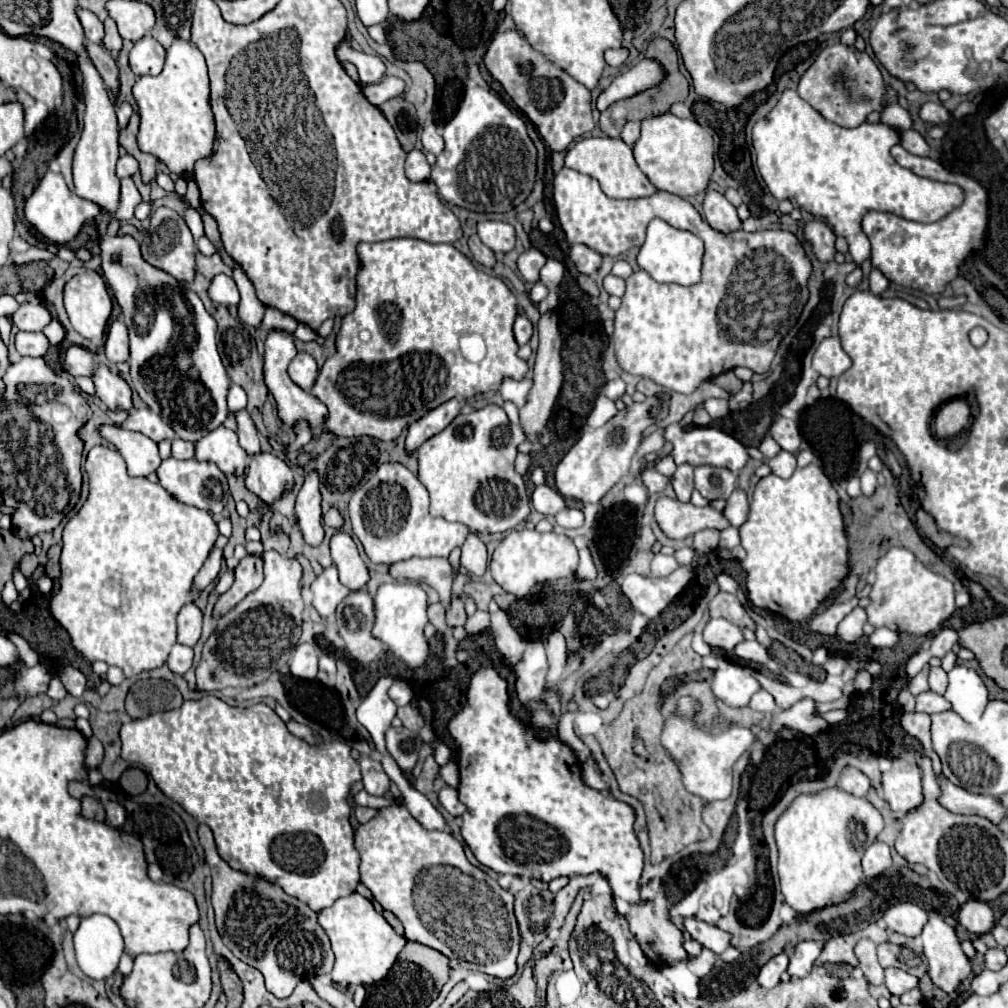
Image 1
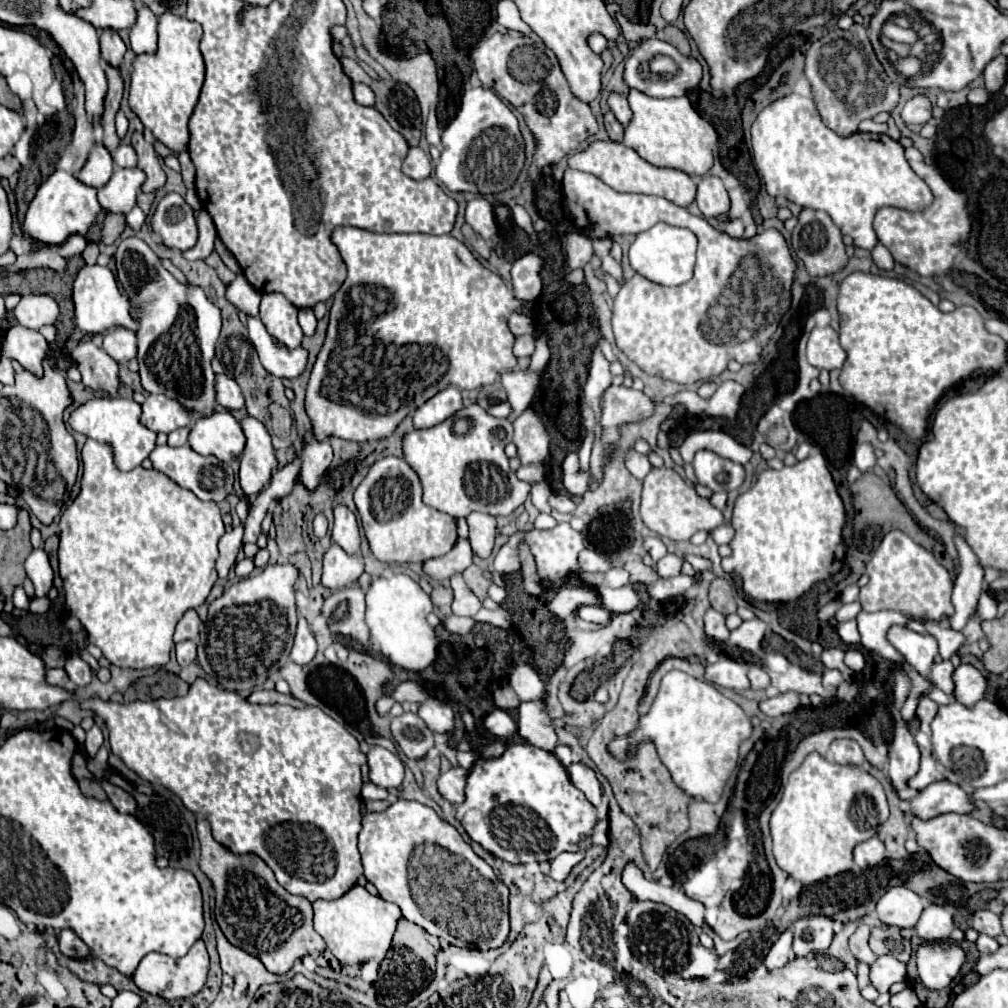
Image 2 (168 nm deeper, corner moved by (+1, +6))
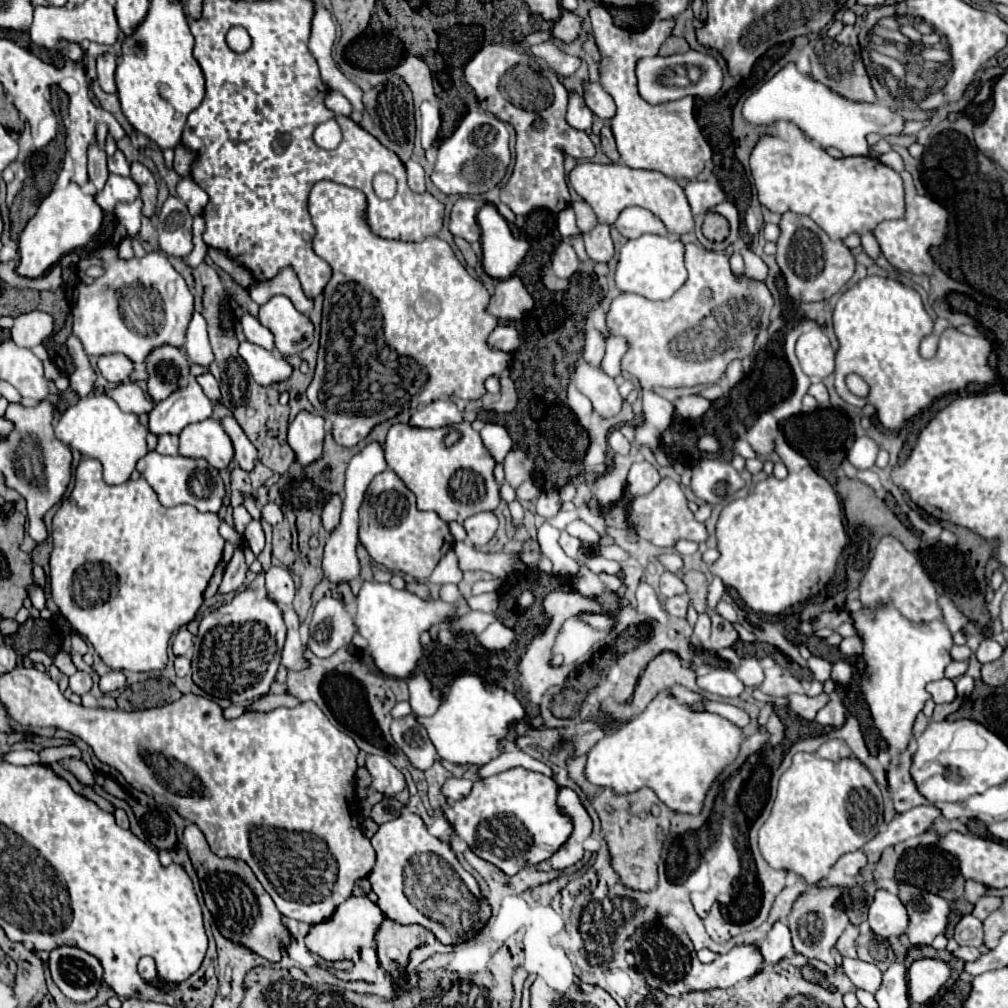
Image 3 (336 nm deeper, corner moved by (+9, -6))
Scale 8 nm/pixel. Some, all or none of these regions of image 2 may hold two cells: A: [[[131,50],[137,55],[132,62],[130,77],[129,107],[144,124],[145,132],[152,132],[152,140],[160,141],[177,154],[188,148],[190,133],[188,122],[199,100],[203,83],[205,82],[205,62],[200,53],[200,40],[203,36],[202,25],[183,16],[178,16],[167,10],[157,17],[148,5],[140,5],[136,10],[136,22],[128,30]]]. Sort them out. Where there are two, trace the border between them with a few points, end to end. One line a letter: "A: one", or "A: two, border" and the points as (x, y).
A: two, border (158, 17), (155, 50), (151, 53), (136, 54)

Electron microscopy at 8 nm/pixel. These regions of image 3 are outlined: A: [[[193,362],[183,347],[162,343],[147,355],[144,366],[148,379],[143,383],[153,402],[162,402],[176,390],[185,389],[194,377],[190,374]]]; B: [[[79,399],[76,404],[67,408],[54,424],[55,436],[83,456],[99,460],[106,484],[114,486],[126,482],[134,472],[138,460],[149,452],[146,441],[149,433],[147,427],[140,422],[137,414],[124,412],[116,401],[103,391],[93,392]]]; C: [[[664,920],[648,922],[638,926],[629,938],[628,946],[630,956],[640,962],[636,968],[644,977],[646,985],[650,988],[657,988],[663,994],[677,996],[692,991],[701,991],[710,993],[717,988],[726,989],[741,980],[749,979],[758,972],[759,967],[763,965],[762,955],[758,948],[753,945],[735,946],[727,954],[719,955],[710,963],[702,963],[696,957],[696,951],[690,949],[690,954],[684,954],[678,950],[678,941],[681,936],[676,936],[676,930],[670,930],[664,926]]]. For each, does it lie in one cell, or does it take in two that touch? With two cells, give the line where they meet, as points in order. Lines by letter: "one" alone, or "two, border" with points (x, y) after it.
A: one
B: one
C: one

